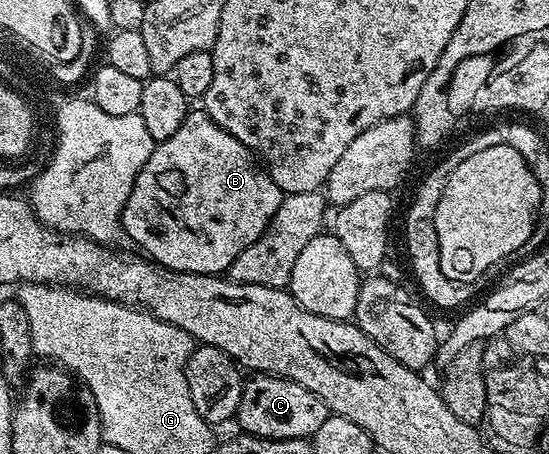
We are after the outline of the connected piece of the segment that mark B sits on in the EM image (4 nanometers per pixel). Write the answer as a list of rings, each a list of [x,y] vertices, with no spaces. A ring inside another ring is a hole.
[[[196,108],[185,116],[181,128],[177,128],[169,140],[158,143],[149,160],[145,160],[133,184],[133,192],[129,192],[123,205],[121,230],[137,245],[143,246],[139,247],[142,253],[164,270],[219,276],[230,271],[239,253],[265,232],[284,197],[283,190],[277,188],[266,169],[253,157],[250,148],[229,136],[229,132],[218,126],[206,110]]]

